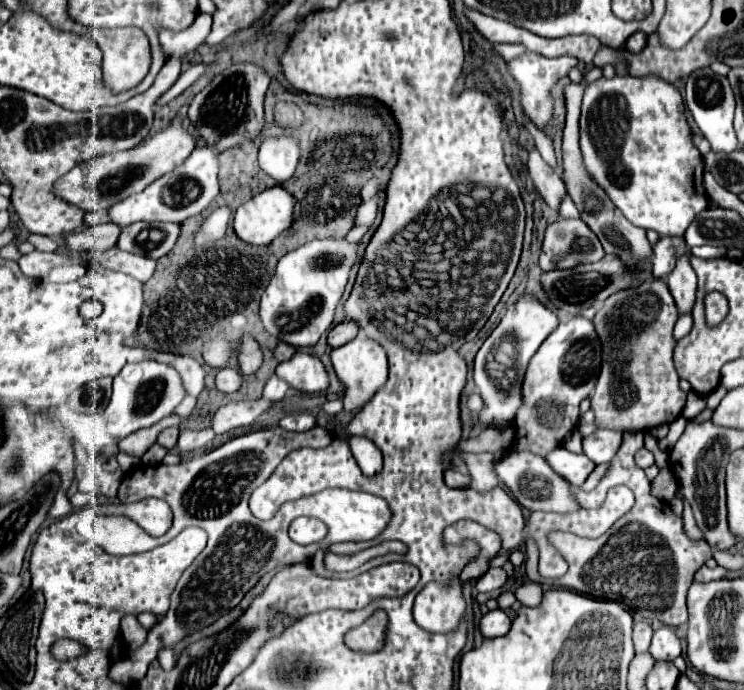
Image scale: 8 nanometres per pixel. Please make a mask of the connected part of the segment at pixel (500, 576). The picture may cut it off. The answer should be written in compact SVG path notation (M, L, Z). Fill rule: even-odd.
M491 567L491 569L487 569L487 573L485 575L481 575L479 579L477 579L477 591L481 591L481 593L489 593L489 591L495 591L495 589L503 589L505 587L505 583L507 583L507 573L505 573L505 569L501 569L501 567Z

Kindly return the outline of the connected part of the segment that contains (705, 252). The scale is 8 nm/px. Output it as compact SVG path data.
M703 245L703 247L693 247L691 253L695 257L703 257L703 259L715 259L715 257L725 257L727 249L725 247L711 247L711 245Z

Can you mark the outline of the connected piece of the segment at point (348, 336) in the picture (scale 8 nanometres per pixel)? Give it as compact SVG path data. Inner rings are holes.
M349 319L349 321L343 321L339 325L335 325L331 331L329 331L329 337L327 337L327 343L335 349L335 347L341 347L345 343L349 343L351 339L355 339L355 335L359 333L359 325Z

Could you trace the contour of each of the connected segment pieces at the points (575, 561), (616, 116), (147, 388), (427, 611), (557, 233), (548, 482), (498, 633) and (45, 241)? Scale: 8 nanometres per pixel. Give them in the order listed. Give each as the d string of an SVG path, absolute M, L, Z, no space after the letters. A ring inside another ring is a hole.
M625 431L623 443L615 457L609 461L609 469L599 485L589 493L599 493L593 499L603 499L607 487L627 485L635 493L635 505L599 539L583 539L571 533L551 533L551 543L569 563L569 571L561 579L543 579L537 573L537 545L527 541L527 577L535 583L547 583L551 587L565 587L601 601L617 601L627 611L643 619L657 619L665 625L679 627L687 623L685 597L693 583L695 571L713 557L713 549L707 541L693 541L683 529L683 519L671 511L671 505L651 495L649 479L645 471L637 467L635 453L643 447L643 431Z
M619 77L597 79L585 85L581 119L579 119L579 145L583 165L591 179L605 189L613 205L637 227L653 229L661 237L683 235L691 219L707 209L709 197L703 189L703 159L691 141L691 129L685 119L685 105L681 93L661 79L651 77Z
M141 361L141 363L131 363L121 369L121 373L113 379L113 397L103 411L103 419L107 423L107 429L113 437L127 437L129 433L151 427L153 423L161 421L163 417L169 417L175 407L183 401L185 397L185 387L179 377L179 373L157 361Z
M453 577L447 583L429 583L417 595L413 617L419 627L431 633L447 633L459 625L465 613L465 587L461 577Z
M559 219L545 231L545 241L539 257L543 271L573 269L579 263L597 261L605 255L597 235L583 219Z
M505 451L495 461L495 473L505 485L505 489L515 497L515 501L525 507L527 511L553 511L553 513L567 513L573 509L579 509L579 505L573 499L571 487L559 479L551 467L547 467L547 461L539 455L527 453L527 451Z
M495 609L481 617L479 629L481 629L483 637L503 637L511 629L511 619L507 617L507 613L503 609Z
M29 235L27 239L29 243L33 243L39 251L55 251L59 247L59 243L51 237L45 237L45 235Z

